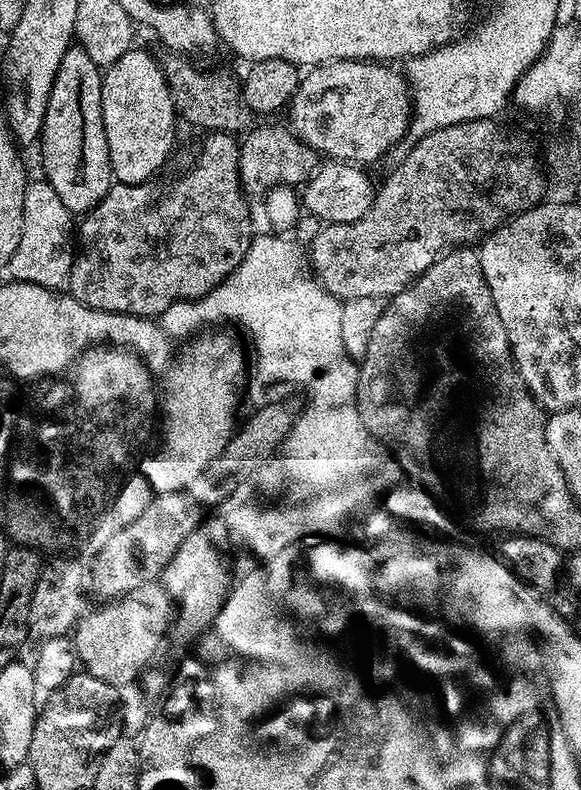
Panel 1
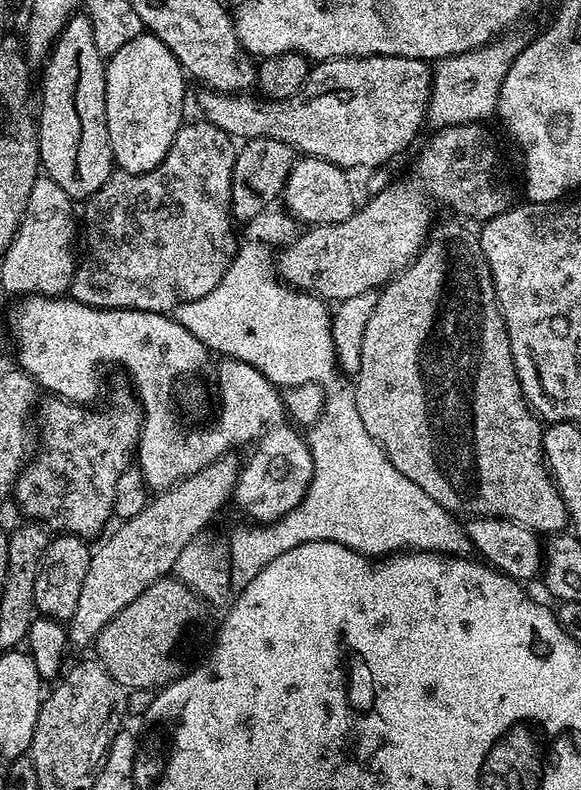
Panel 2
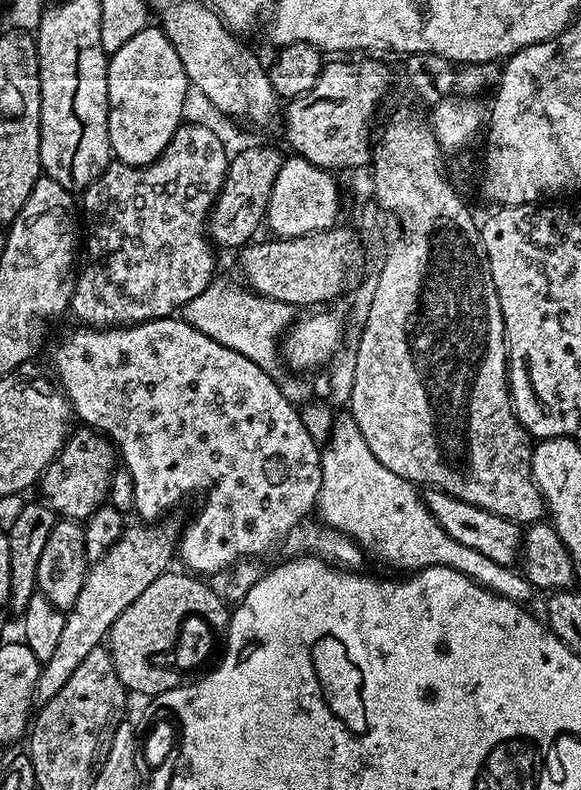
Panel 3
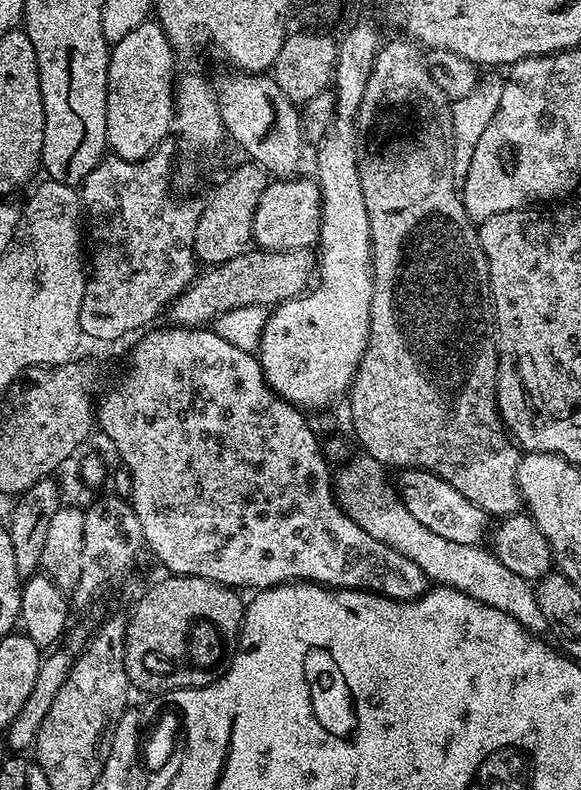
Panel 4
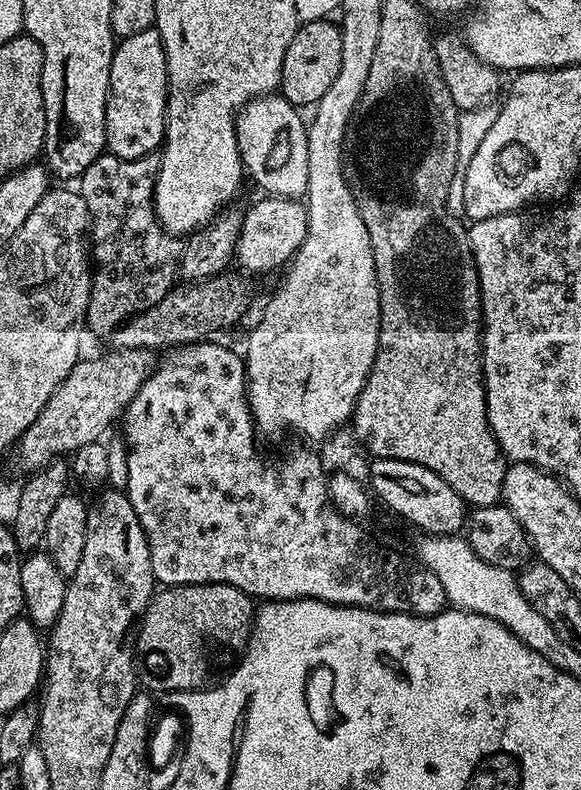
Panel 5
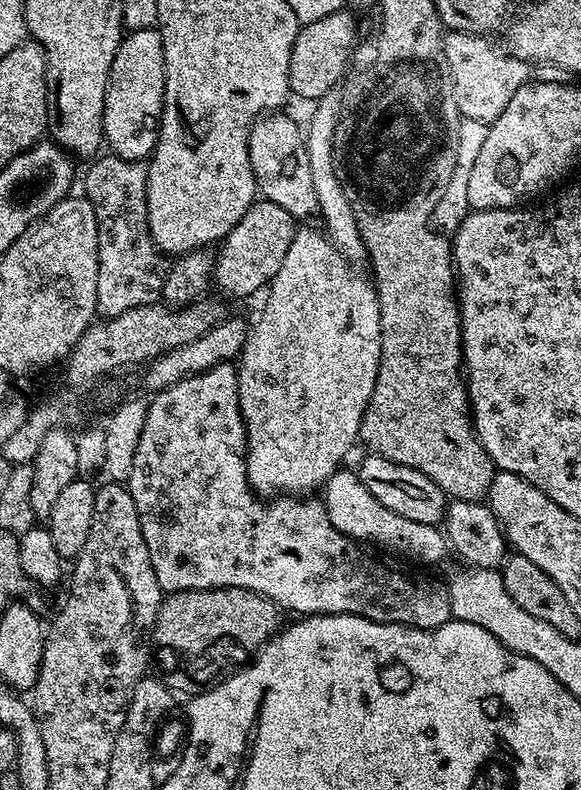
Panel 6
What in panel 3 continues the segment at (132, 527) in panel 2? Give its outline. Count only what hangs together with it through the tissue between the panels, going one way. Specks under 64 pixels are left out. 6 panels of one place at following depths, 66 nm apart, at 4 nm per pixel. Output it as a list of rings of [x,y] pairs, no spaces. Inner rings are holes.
[[[140,522],[137,525],[137,528],[125,527],[124,533],[117,538],[114,546],[110,546],[107,552],[89,567],[86,582],[82,582],[82,594],[78,594],[78,602],[66,615],[66,630],[62,630],[62,642],[58,642],[53,657],[43,661],[34,697],[37,705],[42,706],[46,702],[50,702],[50,698],[54,698],[54,694],[58,694],[58,690],[62,690],[62,686],[66,686],[66,682],[70,682],[70,674],[74,674],[74,670],[78,670],[78,666],[82,666],[86,654],[90,654],[90,650],[99,648],[105,643],[118,614],[122,614],[122,610],[126,610],[126,606],[130,606],[134,602],[134,598],[138,598],[138,594],[142,594],[142,590],[146,590],[146,586],[150,586],[150,582],[154,582],[154,578],[169,571],[171,564],[168,563],[174,560],[174,553],[178,548],[177,529],[167,528],[164,522]]]

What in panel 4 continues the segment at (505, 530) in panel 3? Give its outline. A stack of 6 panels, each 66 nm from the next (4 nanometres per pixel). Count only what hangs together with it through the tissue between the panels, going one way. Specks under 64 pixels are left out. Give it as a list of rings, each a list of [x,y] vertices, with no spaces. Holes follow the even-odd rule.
[[[405,468],[395,477],[394,487],[400,493],[400,500],[426,530],[439,534],[450,542],[462,542],[462,546],[483,545],[490,532],[490,517],[482,506],[474,506],[450,482],[438,478],[438,474],[424,468]]]

